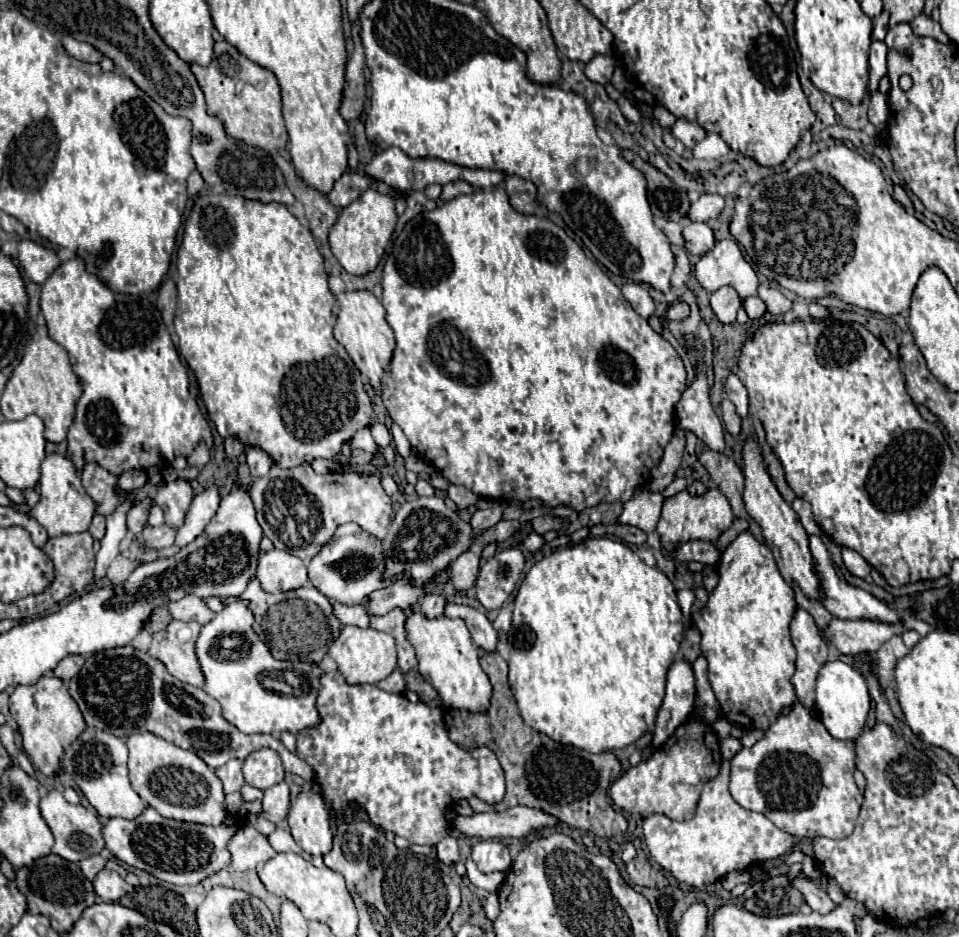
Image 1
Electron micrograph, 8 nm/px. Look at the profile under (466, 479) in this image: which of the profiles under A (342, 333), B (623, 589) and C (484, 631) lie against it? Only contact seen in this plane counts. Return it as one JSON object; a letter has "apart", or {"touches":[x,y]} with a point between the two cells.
{"A":{"touches":[394,341]},"B":"apart","C":"apart"}

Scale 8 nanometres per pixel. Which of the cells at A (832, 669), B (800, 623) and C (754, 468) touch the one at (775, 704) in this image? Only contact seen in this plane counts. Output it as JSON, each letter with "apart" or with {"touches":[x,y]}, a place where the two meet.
{"A":"apart","B":{"touches":[796,655]},"C":{"touches":[776,564]}}

